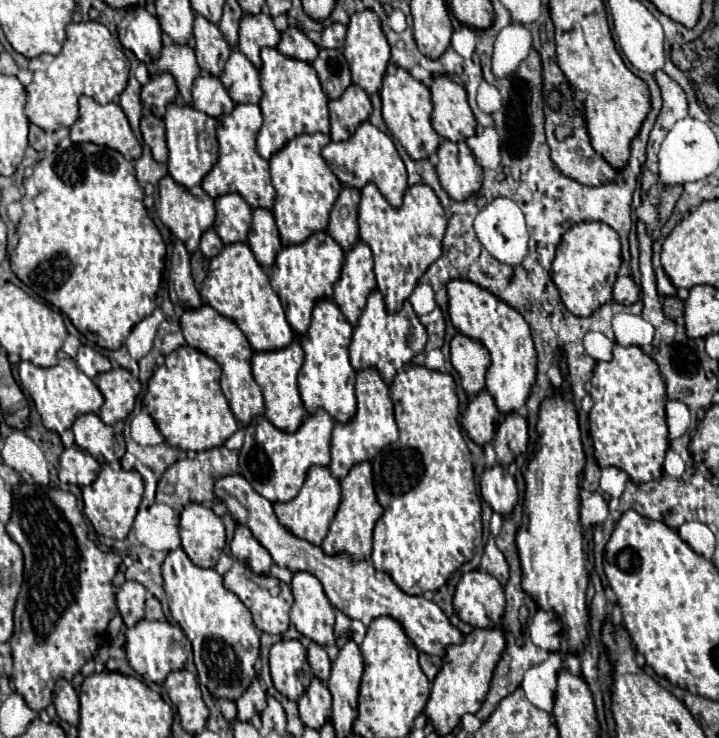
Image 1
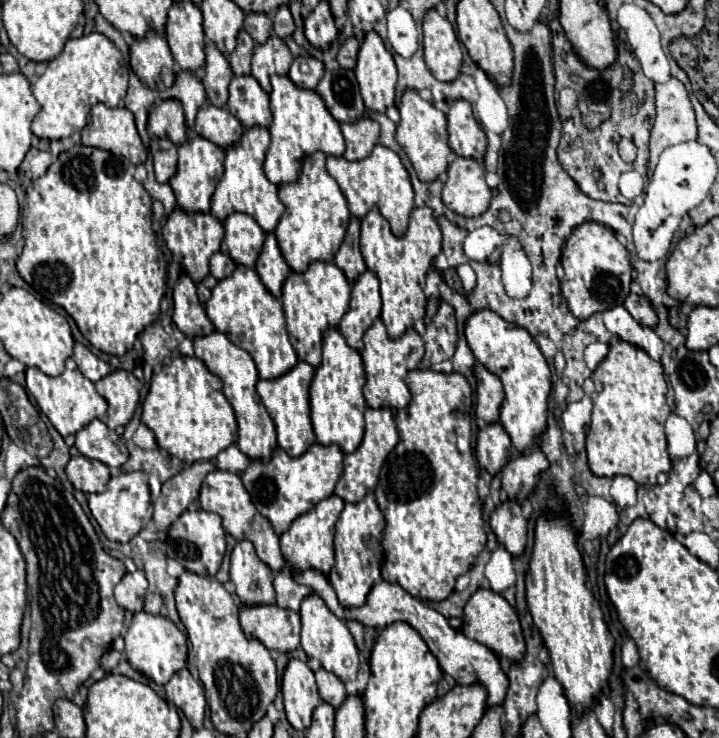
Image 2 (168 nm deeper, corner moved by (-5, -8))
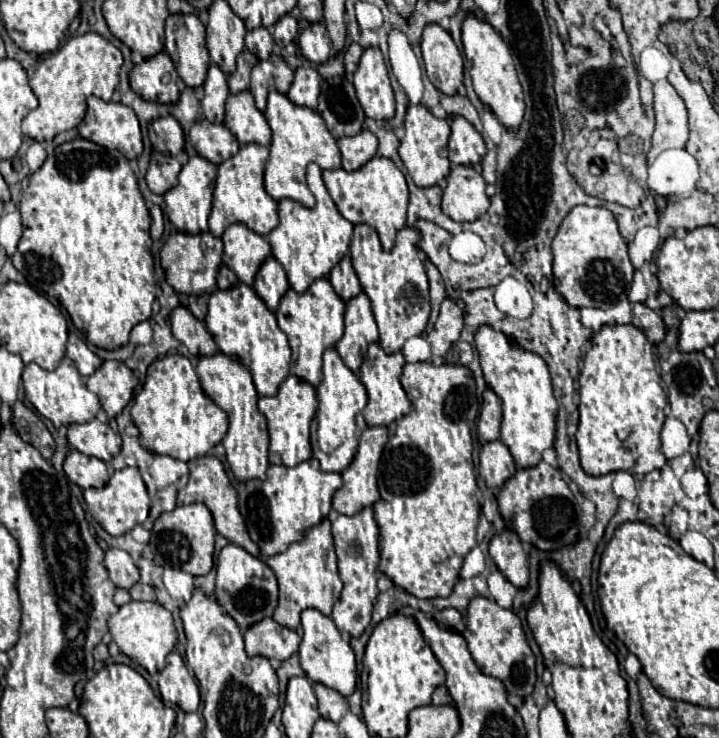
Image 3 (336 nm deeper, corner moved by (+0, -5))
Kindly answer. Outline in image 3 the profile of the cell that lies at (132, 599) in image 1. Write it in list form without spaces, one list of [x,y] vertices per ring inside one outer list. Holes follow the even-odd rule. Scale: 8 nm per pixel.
[[[106,549],[104,551],[104,561],[102,565],[106,567],[108,575],[110,575],[110,581],[116,585],[116,587],[122,587],[122,589],[130,589],[134,583],[140,581],[140,575],[138,575],[138,567],[134,565],[132,557],[122,551],[122,549]]]

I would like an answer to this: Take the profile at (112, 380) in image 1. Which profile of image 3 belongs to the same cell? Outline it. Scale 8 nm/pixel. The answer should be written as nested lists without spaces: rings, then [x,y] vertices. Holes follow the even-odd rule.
[[[104,361],[88,377],[86,385],[100,399],[108,419],[112,419],[130,403],[138,379],[122,361]]]

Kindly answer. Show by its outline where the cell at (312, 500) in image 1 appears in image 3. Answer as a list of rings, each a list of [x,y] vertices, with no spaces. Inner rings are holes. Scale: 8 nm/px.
[[[322,521],[314,529],[306,531],[304,541],[292,543],[284,553],[274,555],[266,561],[276,573],[280,585],[280,601],[274,613],[274,621],[298,631],[300,629],[300,613],[304,609],[318,609],[324,615],[332,613],[332,607],[342,591],[342,581],[336,567],[336,553],[330,535],[330,521]]]

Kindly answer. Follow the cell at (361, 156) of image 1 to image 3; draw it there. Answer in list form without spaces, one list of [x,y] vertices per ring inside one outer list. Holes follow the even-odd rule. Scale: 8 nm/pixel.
[[[374,157],[358,171],[324,171],[322,173],[326,189],[330,197],[334,199],[338,211],[346,221],[352,225],[366,223],[380,235],[380,243],[384,251],[390,251],[394,247],[396,233],[406,225],[406,207],[408,207],[408,187],[402,171],[386,157]]]

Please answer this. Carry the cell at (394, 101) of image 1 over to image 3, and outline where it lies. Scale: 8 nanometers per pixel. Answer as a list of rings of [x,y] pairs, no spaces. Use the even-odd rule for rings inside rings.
[[[410,105],[406,111],[404,129],[406,129],[406,137],[400,143],[400,157],[404,161],[404,167],[408,169],[408,175],[414,179],[418,187],[438,185],[450,173],[450,161],[448,161],[450,125],[448,121],[436,119],[424,105]]]

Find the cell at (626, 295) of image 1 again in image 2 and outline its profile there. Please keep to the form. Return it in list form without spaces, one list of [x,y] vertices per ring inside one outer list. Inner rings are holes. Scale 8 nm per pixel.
[[[629,294],[625,300],[625,308],[629,310],[629,314],[639,322],[639,324],[647,324],[647,326],[655,326],[657,324],[657,316],[655,310],[651,306],[651,302],[645,296],[637,296],[637,294]]]

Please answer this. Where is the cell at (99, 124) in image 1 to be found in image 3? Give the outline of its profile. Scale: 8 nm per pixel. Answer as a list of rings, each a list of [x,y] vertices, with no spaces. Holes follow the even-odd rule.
[[[90,97],[88,111],[80,123],[80,135],[106,149],[118,149],[126,159],[136,159],[142,153],[142,135],[136,113],[114,101]]]

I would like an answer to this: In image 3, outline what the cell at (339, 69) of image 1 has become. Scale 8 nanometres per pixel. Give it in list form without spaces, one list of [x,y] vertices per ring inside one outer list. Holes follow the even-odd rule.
[[[350,77],[324,79],[316,111],[324,119],[334,139],[352,137],[362,131],[364,111],[354,93]]]

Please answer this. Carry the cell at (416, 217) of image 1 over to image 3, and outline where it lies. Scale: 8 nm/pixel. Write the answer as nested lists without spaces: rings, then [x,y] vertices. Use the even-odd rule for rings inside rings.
[[[356,225],[354,237],[350,243],[352,267],[360,279],[362,291],[370,299],[370,307],[380,331],[380,347],[386,353],[398,353],[408,337],[422,335],[430,315],[428,303],[428,277],[424,263],[418,257],[420,235],[412,227],[404,227],[394,243],[390,253],[384,253],[378,233],[368,225]]]

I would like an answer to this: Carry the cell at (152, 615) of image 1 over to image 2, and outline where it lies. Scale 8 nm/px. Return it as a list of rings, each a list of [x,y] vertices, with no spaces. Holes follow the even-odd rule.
[[[147,594],[147,598],[145,598],[145,612],[157,616],[157,614],[161,614],[161,610],[163,610],[161,596],[159,594]]]

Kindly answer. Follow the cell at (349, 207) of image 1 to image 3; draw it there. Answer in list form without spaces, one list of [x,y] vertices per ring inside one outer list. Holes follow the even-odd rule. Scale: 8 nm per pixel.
[[[344,257],[330,273],[330,283],[334,287],[334,291],[338,293],[338,297],[346,303],[350,301],[350,297],[356,297],[358,293],[362,293],[360,281],[354,273],[354,267],[350,263],[350,257]]]

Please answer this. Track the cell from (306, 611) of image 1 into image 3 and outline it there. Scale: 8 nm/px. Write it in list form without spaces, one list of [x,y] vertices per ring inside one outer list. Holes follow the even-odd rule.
[[[306,609],[302,613],[302,643],[300,643],[300,667],[306,673],[306,677],[312,683],[326,685],[344,697],[352,695],[356,689],[356,661],[354,661],[354,651],[344,641],[342,633],[336,629],[332,617],[322,615],[316,609]]]

